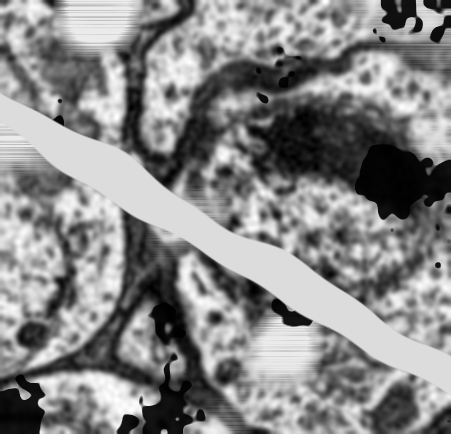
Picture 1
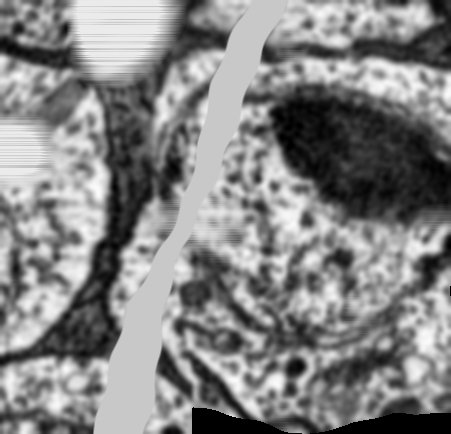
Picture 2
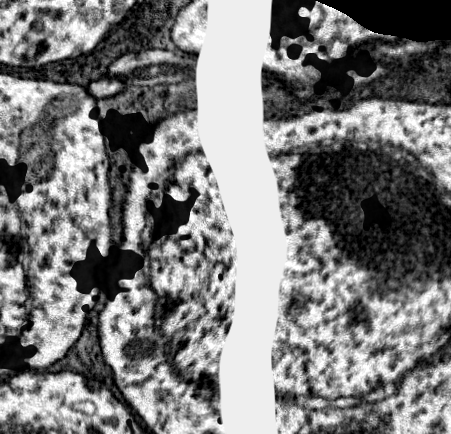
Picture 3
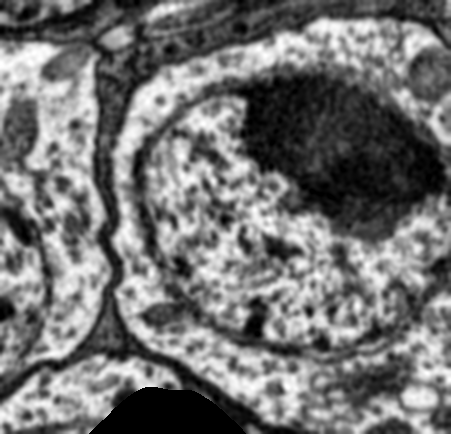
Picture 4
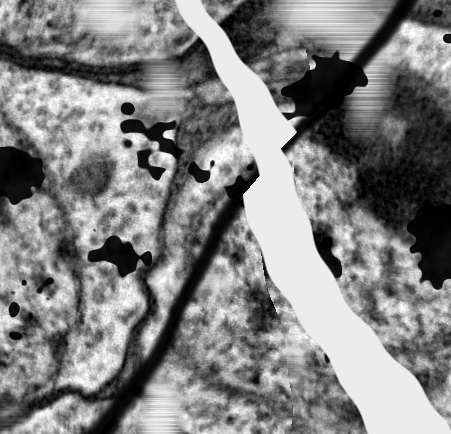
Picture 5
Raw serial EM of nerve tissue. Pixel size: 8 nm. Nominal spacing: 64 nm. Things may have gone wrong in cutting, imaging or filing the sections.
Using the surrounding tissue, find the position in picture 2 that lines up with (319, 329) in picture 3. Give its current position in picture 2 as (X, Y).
(314, 281)

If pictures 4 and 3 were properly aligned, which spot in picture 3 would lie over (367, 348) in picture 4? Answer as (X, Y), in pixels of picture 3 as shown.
(354, 409)

